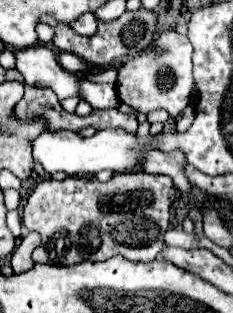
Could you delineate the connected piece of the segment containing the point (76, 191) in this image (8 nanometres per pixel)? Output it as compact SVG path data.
M146 171L114 173L106 183L82 177L40 181L22 209L24 225L42 237L40 247L34 251L34 261L74 265L78 261L96 263L114 255L124 255L132 261L152 261L164 247L174 197L176 187L170 177Z

